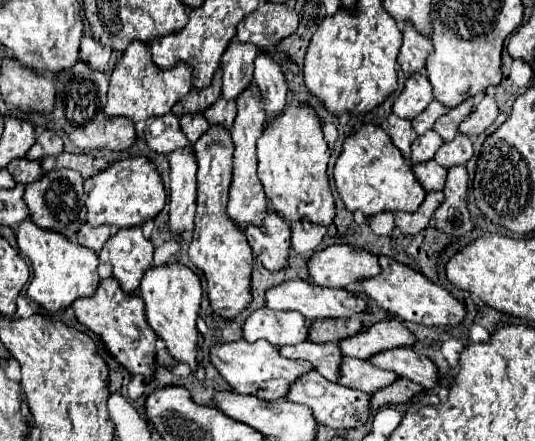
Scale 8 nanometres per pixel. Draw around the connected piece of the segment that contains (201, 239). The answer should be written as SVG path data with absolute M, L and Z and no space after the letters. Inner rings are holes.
M221 125L209 127L209 131L199 137L193 145L197 157L197 217L195 217L195 231L189 243L189 259L197 265L207 281L207 293L211 307L223 319L235 319L245 307L251 303L251 269L253 257L243 231L229 221L225 213L227 193L231 185L231 157L233 157L233 143L229 131Z

